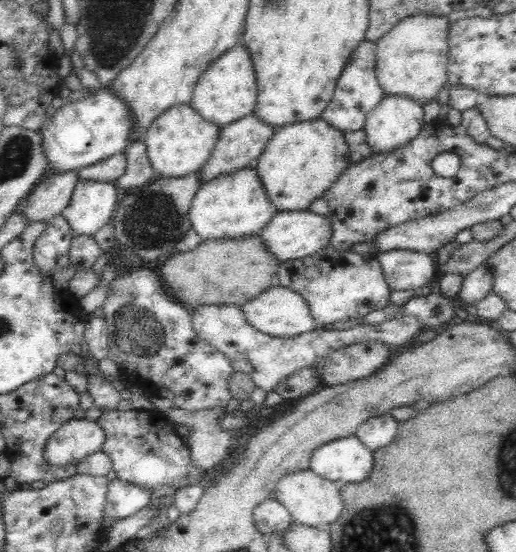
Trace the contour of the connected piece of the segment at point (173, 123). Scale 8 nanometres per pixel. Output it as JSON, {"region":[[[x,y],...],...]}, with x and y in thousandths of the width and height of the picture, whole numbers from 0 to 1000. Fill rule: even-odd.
{"region":[[[345,188],[312,205],[281,237],[275,254],[297,310],[310,321],[353,321],[384,310],[399,295],[422,255],[426,236],[426,228],[395,217],[368,188]]]}

